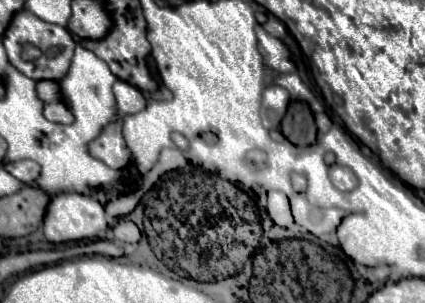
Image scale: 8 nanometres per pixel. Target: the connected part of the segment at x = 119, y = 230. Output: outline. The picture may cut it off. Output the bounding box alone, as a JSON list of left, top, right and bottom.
[113,219,141,243]

